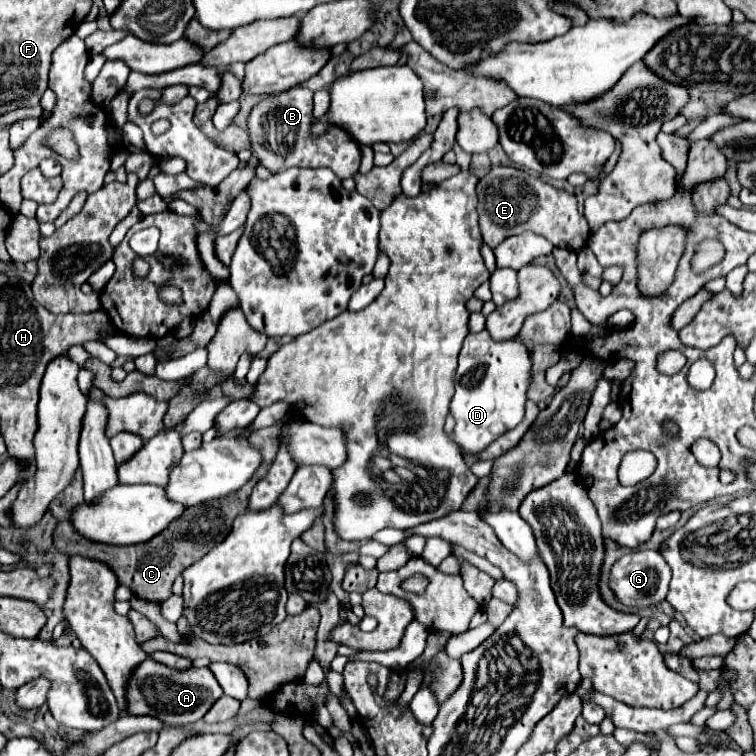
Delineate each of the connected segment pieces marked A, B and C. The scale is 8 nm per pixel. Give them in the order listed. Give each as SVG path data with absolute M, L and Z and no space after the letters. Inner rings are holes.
M147 656L131 674L127 682L127 714L151 714L163 720L167 726L187 726L207 714L207 710L223 696L219 682L209 668L175 670Z
M295 86L281 94L271 94L271 96L263 98L259 104L255 104L247 116L247 134L249 134L253 158L257 158L259 164L271 172L287 170L291 166L299 166L299 168L321 168L323 166L323 168L333 170L337 174L337 178L345 180L345 178L351 178L355 174L355 170L359 170L359 162L361 162L359 144L355 138L351 138L351 134L347 130L331 124L331 126L327 126L325 132L313 134L313 92L303 86Z
M257 472L243 488L235 490L233 494L229 494L225 498L209 500L209 502L199 504L199 506L185 508L185 512L169 524L169 528L173 528L173 532L167 532L167 530L159 532L155 538L151 538L149 542L143 542L143 544L99 546L97 542L87 542L87 540L79 538L75 534L75 530L71 530L69 522L57 522L55 532L53 532L53 544L57 550L61 550L69 556L83 556L83 558L91 558L91 560L99 560L99 562L109 564L109 568L117 576L119 584L127 586L133 592L133 596L159 604L171 596L173 580L187 566L201 560L215 544L223 542L223 538L231 530L231 522L235 520L235 516L239 516L247 510L247 498L249 498L249 492L255 486L255 482L257 482ZM175 534L179 534L179 538L175 538Z

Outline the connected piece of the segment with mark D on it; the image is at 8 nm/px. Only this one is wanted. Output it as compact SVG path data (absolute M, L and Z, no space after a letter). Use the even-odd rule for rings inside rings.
M487 330L469 334L463 342L461 354L459 354L459 368L455 378L455 396L451 400L451 414L457 420L457 426L451 434L451 438L469 454L475 454L477 450L483 450L483 446L491 444L501 434L515 428L525 414L525 402L527 402L527 390L531 384L531 370L533 360L529 358L529 348L519 342L519 338L509 340L493 340Z

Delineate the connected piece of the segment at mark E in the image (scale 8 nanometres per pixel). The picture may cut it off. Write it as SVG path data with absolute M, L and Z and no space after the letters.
M491 168L487 176L483 176L477 184L477 214L479 214L479 228L483 240L495 248L499 242L513 234L521 232L535 232L547 238L555 248L567 248L579 252L587 246L589 226L583 214L577 210L577 200L571 192L559 190L539 178L529 176L517 168Z

